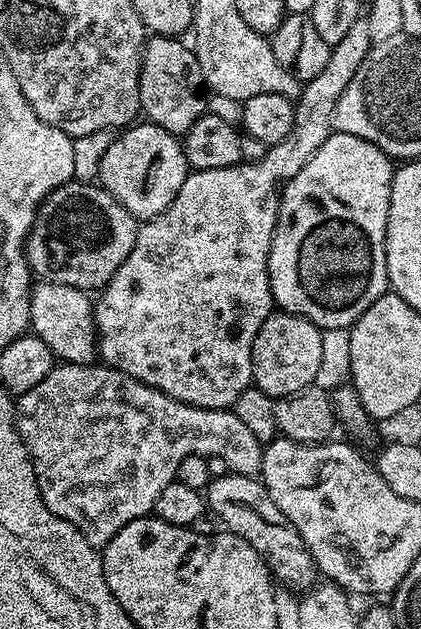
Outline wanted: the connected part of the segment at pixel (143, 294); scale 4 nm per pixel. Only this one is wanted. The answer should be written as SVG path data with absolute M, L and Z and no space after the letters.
M361 18L354 22L354 26L350 26L350 31L342 37L342 42L332 45L330 62L326 62L326 66L321 72L301 87L300 95L294 100L294 126L290 126L290 134L286 134L286 138L282 138L282 142L271 145L268 153L260 161L241 162L234 166L226 166L222 170L189 171L186 182L182 182L182 190L178 190L174 202L168 209L152 220L143 221L137 227L134 250L130 250L126 262L122 262L122 266L118 266L118 270L112 275L110 282L104 285L99 293L100 301L97 299L94 304L98 356L107 367L125 372L130 378L140 380L146 386L157 388L162 394L195 408L231 409L238 394L242 394L242 390L250 387L253 383L252 347L254 338L258 334L258 330L262 330L262 322L266 322L266 318L274 311L270 278L268 277L268 255L270 254L272 235L276 229L276 215L280 209L280 187L287 184L290 178L294 178L294 174L298 174L298 170L302 170L302 166L306 166L306 162L310 162L310 158L314 158L314 154L322 146L322 142L326 142L326 138L332 135L334 106L338 106L338 98L342 94L342 90L346 90L350 78L354 78L354 74L358 74L358 66L362 66L369 50L370 26L367 19Z

